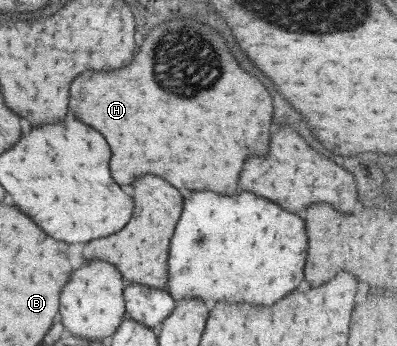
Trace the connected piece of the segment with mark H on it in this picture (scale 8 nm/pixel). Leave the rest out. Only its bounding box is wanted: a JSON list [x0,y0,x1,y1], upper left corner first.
[70,19,272,195]

